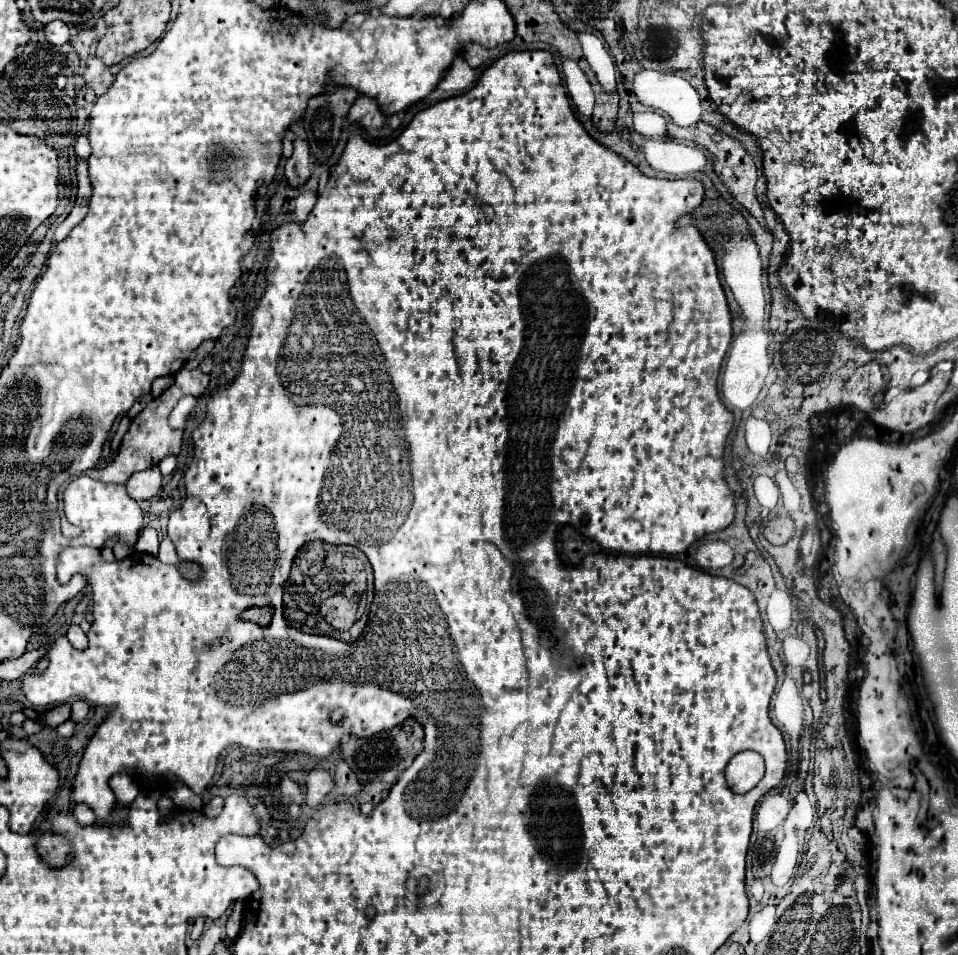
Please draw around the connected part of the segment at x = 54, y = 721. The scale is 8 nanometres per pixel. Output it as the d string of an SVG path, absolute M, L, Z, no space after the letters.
M65 703L65 705L59 705L59 707L51 709L51 711L43 717L43 723L45 723L47 727L55 729L55 727L59 727L61 723L65 723L69 717L71 717L71 705Z

